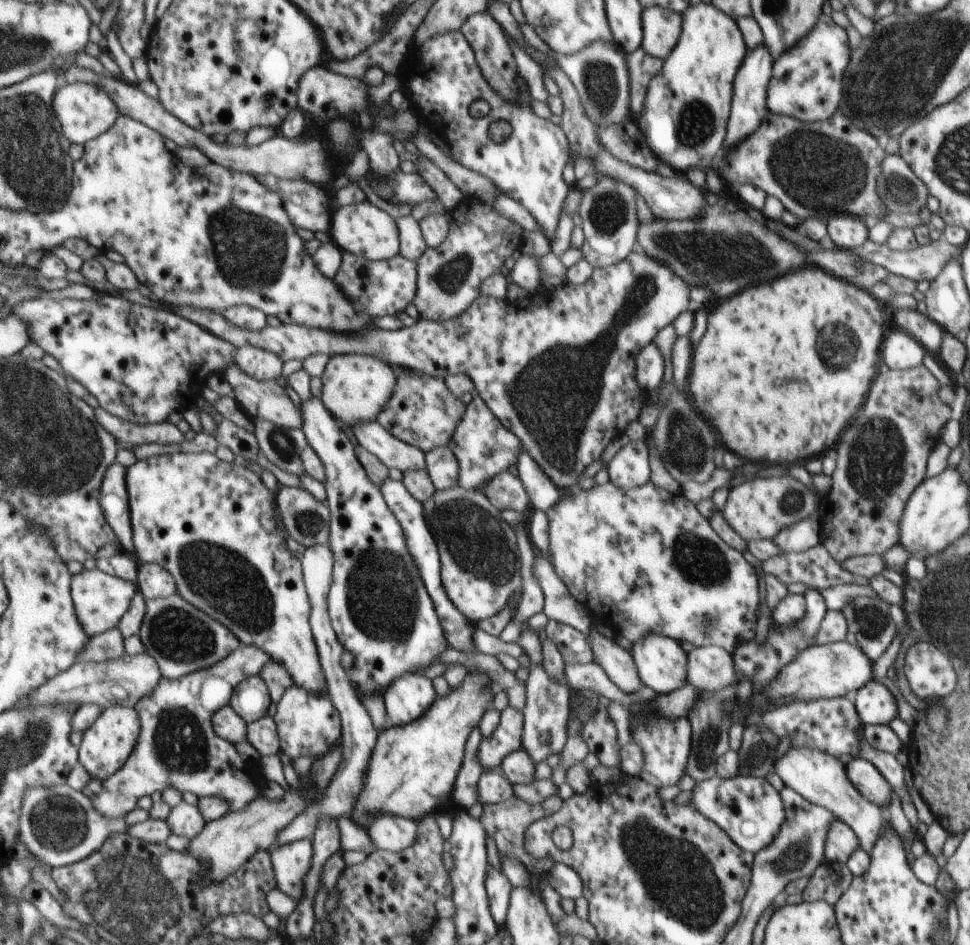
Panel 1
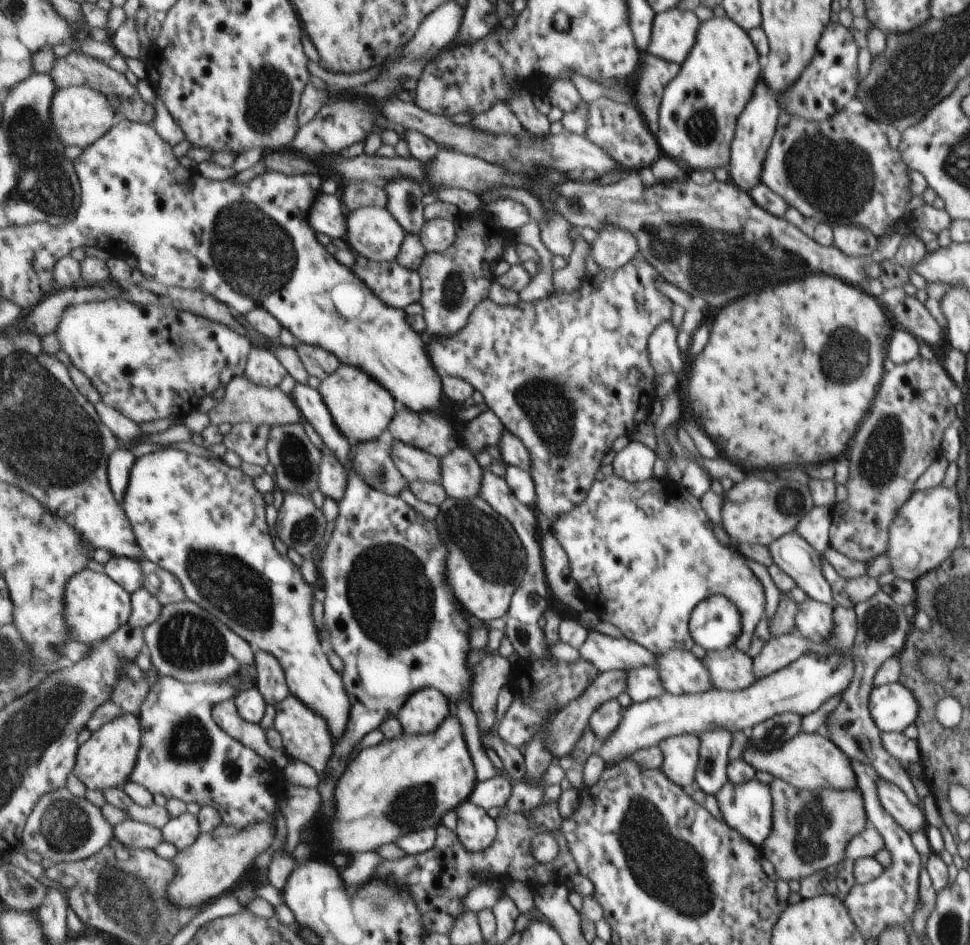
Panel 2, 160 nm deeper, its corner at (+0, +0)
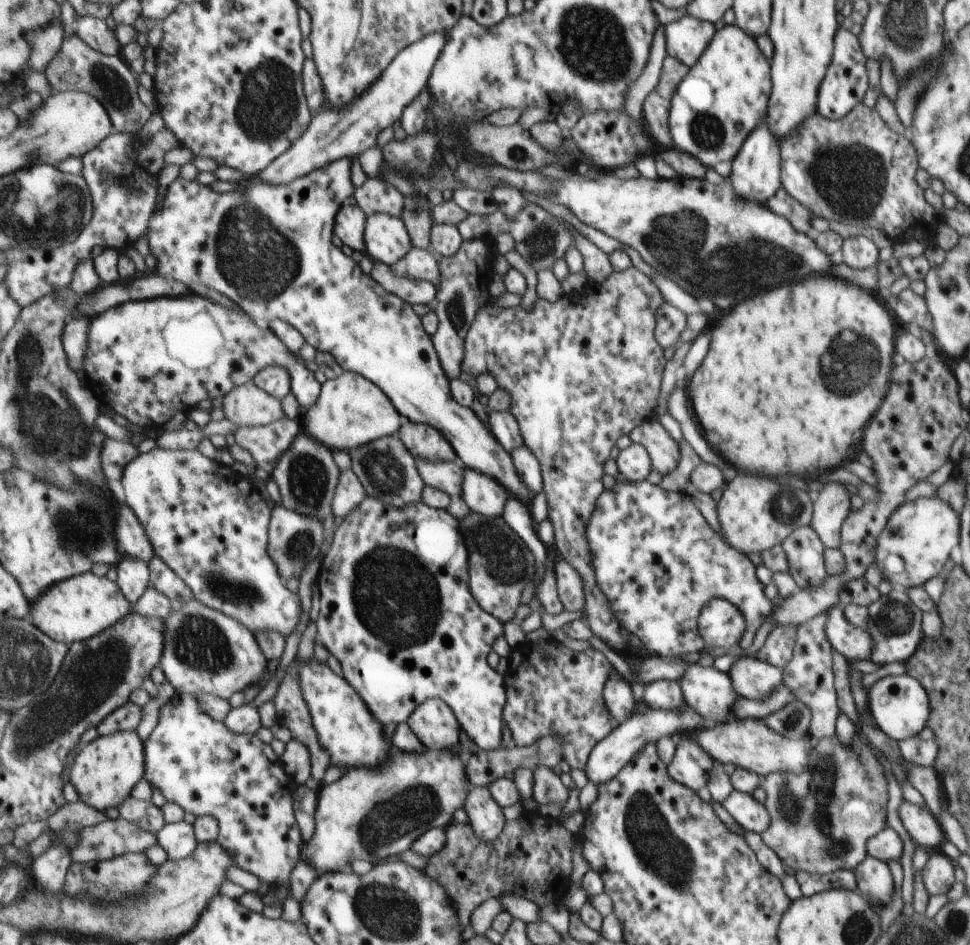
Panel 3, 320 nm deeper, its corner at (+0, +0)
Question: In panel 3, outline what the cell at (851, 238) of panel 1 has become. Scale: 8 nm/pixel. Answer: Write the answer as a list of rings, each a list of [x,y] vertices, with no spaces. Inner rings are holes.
[[[851,236],[842,240],[838,259],[850,268],[864,270],[877,262],[877,248],[863,236]]]

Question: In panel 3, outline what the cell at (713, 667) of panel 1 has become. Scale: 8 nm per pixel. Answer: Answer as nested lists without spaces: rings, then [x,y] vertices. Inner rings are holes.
[[[740,652],[736,653],[739,658],[732,663],[727,674],[730,676],[730,682],[733,684],[734,690],[739,697],[747,699],[767,698],[767,694],[771,694],[782,682],[782,672],[769,663],[756,659],[755,656],[743,656]]]

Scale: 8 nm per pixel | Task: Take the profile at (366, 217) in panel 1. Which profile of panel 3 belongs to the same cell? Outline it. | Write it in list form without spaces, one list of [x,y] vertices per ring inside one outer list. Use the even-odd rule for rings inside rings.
[[[380,213],[367,216],[365,246],[374,261],[393,266],[410,254],[414,244],[401,217]]]

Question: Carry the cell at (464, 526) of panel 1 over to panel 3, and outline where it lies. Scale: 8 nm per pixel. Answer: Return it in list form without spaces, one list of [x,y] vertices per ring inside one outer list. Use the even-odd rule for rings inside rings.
[[[485,518],[481,524],[466,528],[463,532],[463,540],[470,548],[471,594],[475,596],[479,606],[487,610],[488,614],[493,614],[501,622],[510,622],[515,618],[517,608],[521,605],[522,590],[525,590],[528,582],[534,580],[536,574],[536,561],[530,548],[503,518]]]

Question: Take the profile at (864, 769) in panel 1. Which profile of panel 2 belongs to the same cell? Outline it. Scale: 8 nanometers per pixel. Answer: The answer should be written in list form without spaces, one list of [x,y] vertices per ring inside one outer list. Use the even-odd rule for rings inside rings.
[[[879,778],[875,782],[875,790],[878,792],[878,800],[883,810],[907,832],[907,835],[917,832],[919,828],[925,829],[923,811],[911,805],[911,802],[905,798],[905,794],[895,784]]]

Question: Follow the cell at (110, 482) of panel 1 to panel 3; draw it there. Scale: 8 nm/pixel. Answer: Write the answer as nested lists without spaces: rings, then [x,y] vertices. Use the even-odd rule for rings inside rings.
[[[108,438],[103,446],[102,456],[103,470],[106,471],[107,479],[121,481],[125,468],[139,455],[139,450],[133,444]]]

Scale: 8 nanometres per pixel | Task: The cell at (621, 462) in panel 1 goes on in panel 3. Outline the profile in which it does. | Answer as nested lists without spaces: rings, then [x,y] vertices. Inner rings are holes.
[[[632,443],[624,450],[619,450],[615,458],[617,472],[623,475],[628,482],[640,482],[648,476],[651,464],[649,452],[639,444]]]

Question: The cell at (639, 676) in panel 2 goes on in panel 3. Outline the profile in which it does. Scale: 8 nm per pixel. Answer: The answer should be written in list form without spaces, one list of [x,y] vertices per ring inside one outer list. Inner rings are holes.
[[[653,680],[643,685],[642,702],[658,710],[677,710],[685,706],[679,684],[673,680]]]

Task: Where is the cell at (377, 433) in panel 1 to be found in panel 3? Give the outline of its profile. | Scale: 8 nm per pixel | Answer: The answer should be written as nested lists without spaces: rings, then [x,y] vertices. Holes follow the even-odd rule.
[[[417,458],[415,464],[426,485],[443,490],[450,496],[462,497],[465,467],[460,461],[429,462],[429,460]]]

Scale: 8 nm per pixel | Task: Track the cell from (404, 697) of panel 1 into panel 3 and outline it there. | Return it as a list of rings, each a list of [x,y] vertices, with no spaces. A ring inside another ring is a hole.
[[[429,698],[409,718],[409,727],[426,749],[442,750],[460,746],[462,724],[455,712],[439,698]]]

